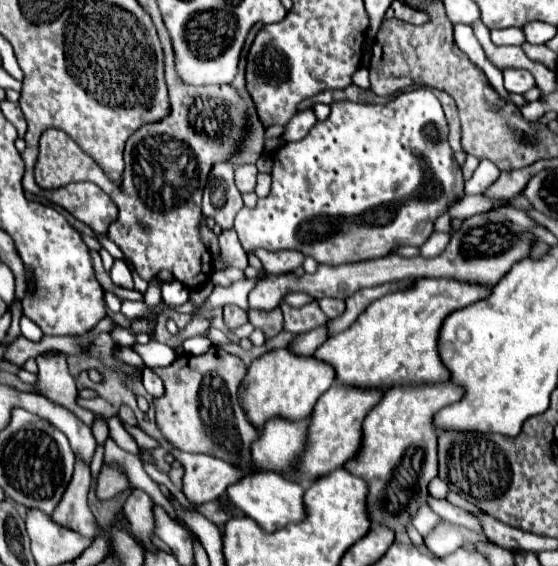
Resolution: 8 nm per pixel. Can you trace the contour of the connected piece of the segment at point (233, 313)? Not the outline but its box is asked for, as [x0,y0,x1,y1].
[223,306,247,330]

